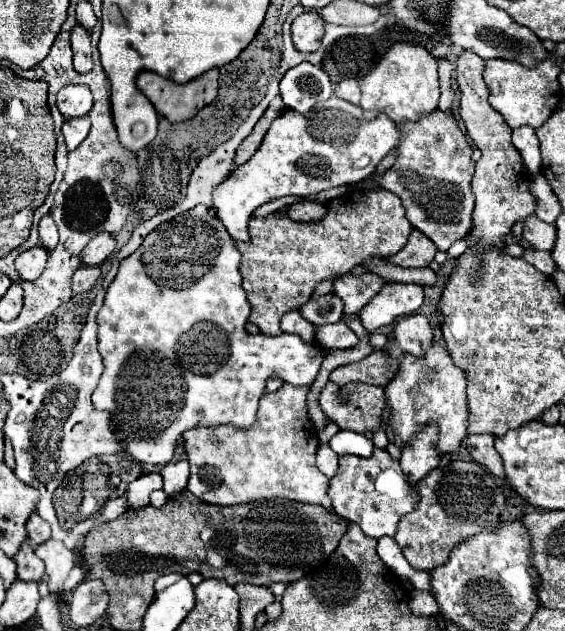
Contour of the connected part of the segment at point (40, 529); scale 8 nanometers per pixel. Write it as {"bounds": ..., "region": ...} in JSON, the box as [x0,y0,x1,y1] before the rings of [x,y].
{"bounds":[26,513,50,545],"region":[[[32,513],[32,519],[28,521],[26,529],[32,545],[42,545],[50,539],[50,525],[38,513]]]}

